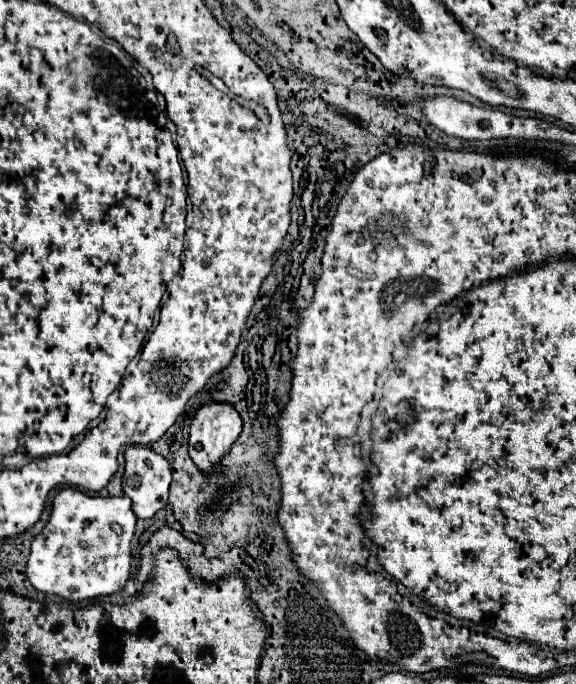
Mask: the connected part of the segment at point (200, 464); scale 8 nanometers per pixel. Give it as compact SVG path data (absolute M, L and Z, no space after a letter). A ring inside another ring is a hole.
M212 403L212 405L200 407L196 411L196 417L194 417L192 427L190 427L190 457L196 463L196 467L204 475L212 473L214 467L222 463L224 455L230 453L230 449L236 443L240 431L242 431L242 419L240 419L240 415L236 413L236 409L232 405Z

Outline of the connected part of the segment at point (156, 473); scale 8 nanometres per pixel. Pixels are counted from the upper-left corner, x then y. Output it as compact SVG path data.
M128 447L124 457L126 457L126 473L124 473L124 481L122 481L124 495L128 495L132 499L132 511L136 513L136 517L150 519L168 501L168 487L172 481L170 463L162 455L154 453L152 449L146 449L146 447Z

